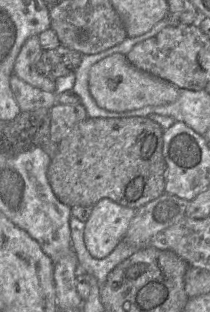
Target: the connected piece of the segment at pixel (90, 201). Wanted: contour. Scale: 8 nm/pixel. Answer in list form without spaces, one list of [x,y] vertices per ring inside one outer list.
[[[149,117],[129,118],[86,118],[77,123],[57,144],[47,177],[60,202],[69,206],[92,207],[98,201],[108,198],[115,203],[139,209],[165,193],[166,163],[162,154],[162,127]]]

